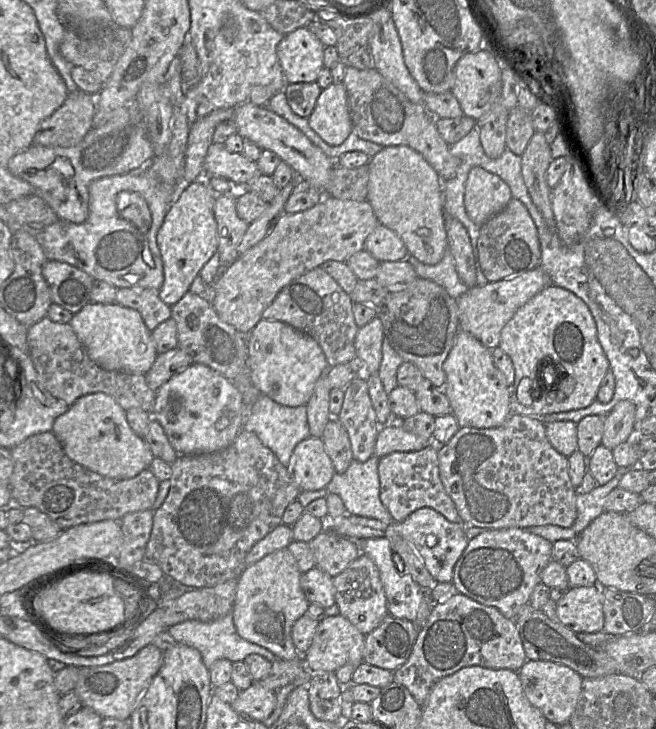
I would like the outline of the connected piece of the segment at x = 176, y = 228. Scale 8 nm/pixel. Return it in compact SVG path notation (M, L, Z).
M205 180L183 185L157 233L164 272L164 282L158 296L171 307L189 291L203 266L217 251L217 222L214 217L216 195Z

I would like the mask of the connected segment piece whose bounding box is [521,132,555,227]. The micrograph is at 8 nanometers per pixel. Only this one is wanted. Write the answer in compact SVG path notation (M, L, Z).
M534 133L524 153L521 155L521 159L522 176L531 200L537 207L547 225L550 227L555 227L555 220L551 206L551 188L547 184L546 180L547 169L553 158L551 156L550 144L546 142L544 133Z

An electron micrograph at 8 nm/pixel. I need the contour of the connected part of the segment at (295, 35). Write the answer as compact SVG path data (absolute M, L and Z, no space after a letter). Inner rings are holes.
M306 27L284 35L276 53L287 83L315 82L324 68L324 44Z

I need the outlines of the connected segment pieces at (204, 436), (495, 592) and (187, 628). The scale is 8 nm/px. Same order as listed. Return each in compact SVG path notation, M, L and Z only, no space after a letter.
M192 363L156 391L152 417L161 424L170 444L179 455L213 453L230 446L241 432L246 418L246 406L231 380L207 365Z
M522 528L485 529L469 540L455 564L452 583L455 590L485 606L498 609L508 619L515 619L526 605L535 587L541 582L543 569L552 560L553 543Z
M232 611L212 622L201 622L197 620L184 621L167 628L167 632L178 644L184 644L197 649L202 656L204 665L208 669L210 669L217 660L227 659L233 663L244 661L247 656L252 654L261 655L272 663L277 659L268 649L251 643L238 634L233 622Z

